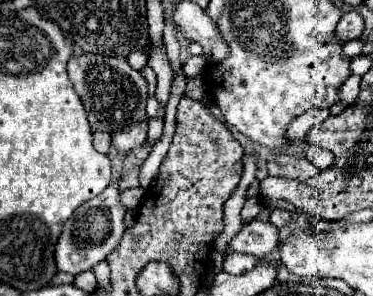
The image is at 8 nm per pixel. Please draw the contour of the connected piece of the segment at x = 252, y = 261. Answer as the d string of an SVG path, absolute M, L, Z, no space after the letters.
M230 252L226 256L226 262L224 262L224 270L228 274L244 274L248 270L252 270L256 266L258 258L256 256L248 256L248 254L238 254L238 252Z

